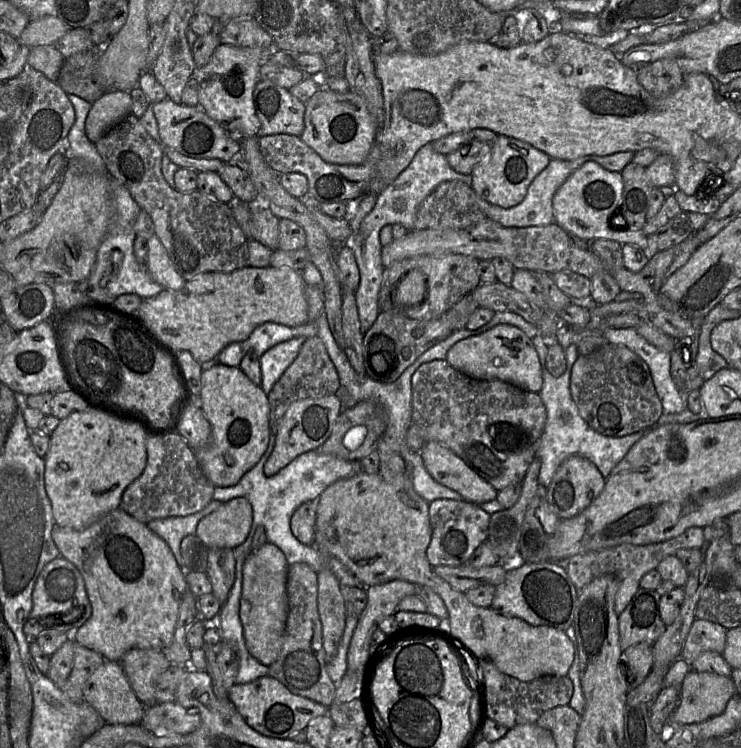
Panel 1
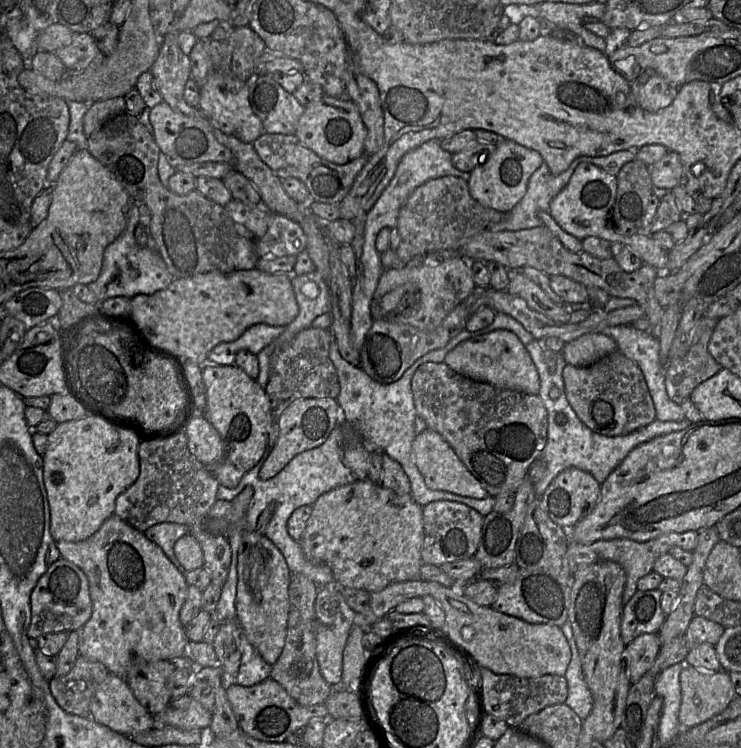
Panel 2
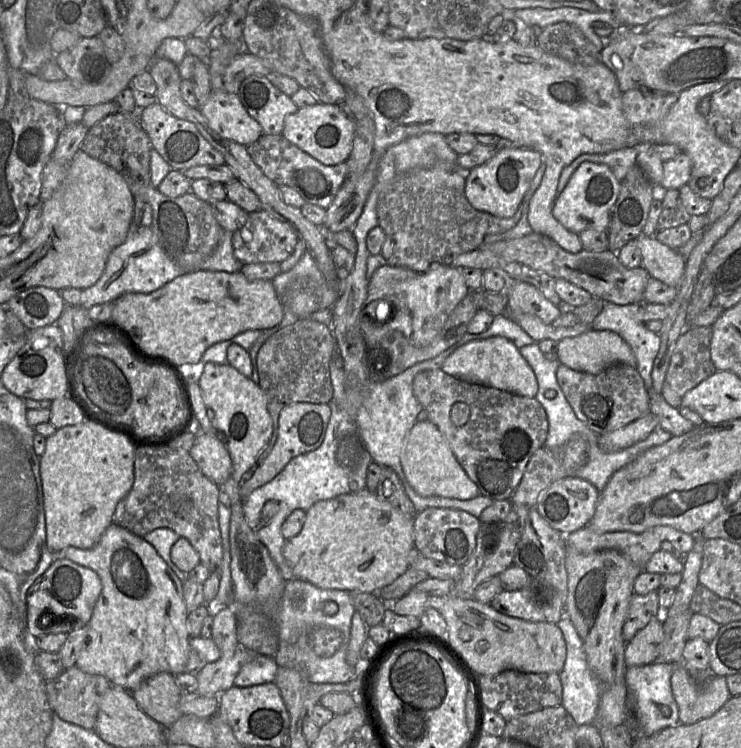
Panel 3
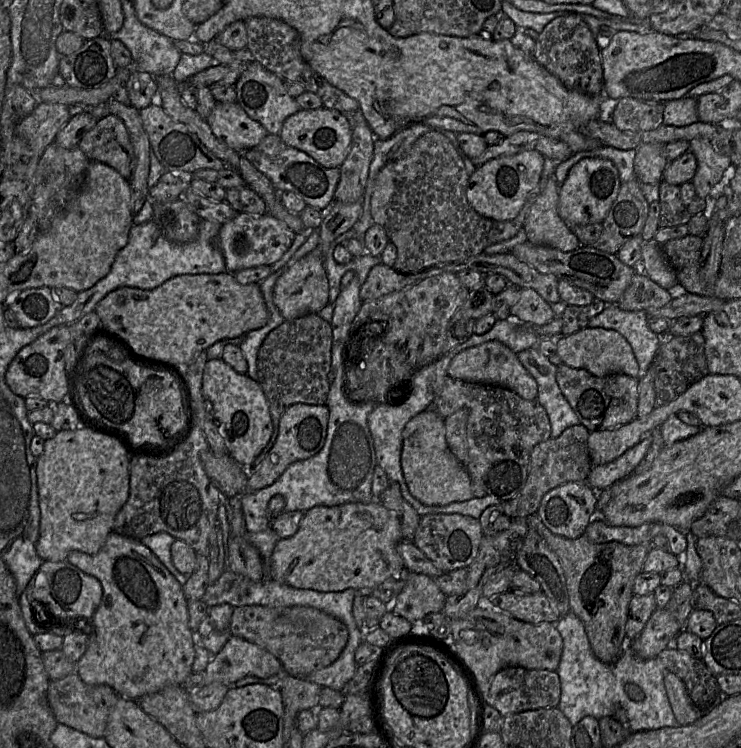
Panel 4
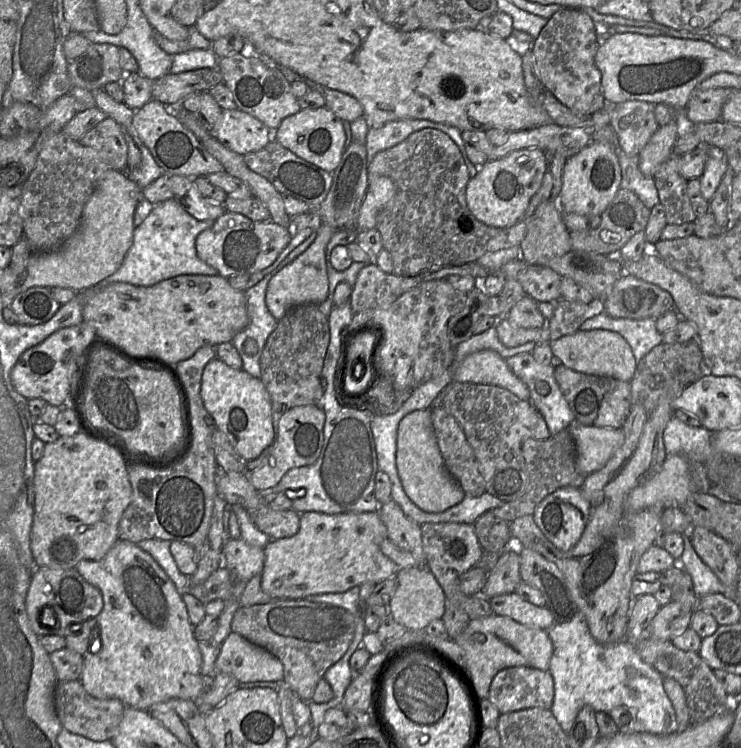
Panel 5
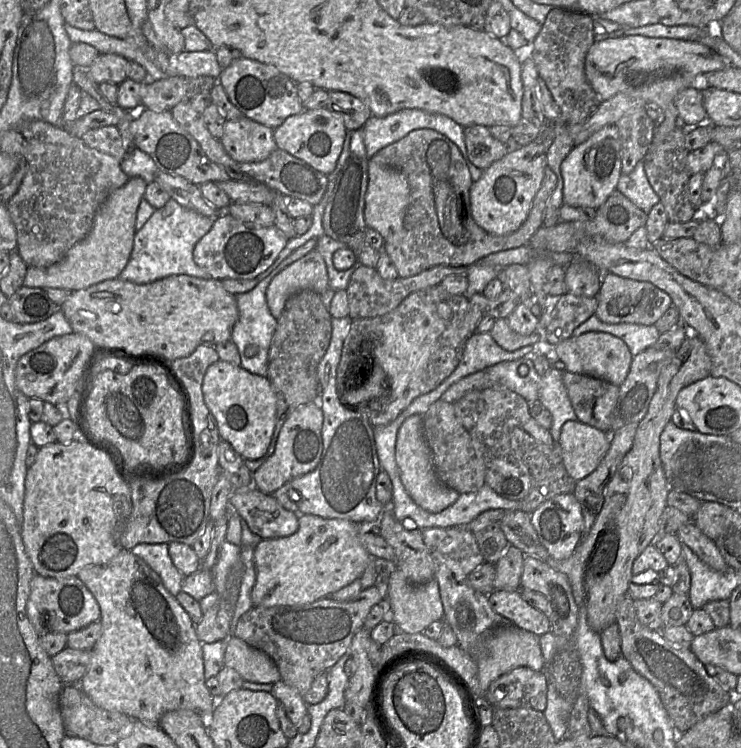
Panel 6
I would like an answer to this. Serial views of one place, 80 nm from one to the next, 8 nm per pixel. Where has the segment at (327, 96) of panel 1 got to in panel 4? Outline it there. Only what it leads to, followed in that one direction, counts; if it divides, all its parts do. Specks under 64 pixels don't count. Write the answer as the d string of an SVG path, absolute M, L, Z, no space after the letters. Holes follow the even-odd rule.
M320 107L313 110L300 109L287 117L282 125L279 136L285 144L296 148L325 168L340 167L348 155L352 127L346 117L335 109Z

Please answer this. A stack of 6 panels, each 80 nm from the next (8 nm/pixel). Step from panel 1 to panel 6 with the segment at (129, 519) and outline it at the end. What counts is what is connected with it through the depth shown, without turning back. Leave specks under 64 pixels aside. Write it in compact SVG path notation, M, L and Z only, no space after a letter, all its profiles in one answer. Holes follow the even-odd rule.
M126 549L106 564L84 567L77 576L100 607L102 633L90 649L87 671L78 683L92 702L102 709L121 712L149 725L159 725L164 713L178 709L208 716L217 699L205 683L202 643L196 635L196 625L176 597L165 588L160 576L143 559Z

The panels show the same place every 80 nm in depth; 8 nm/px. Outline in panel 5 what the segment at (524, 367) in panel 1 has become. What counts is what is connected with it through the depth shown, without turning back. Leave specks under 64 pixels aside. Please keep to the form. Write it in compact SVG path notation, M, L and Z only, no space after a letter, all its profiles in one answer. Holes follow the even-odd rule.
M493 350L468 355L456 368L453 381L500 386L521 400L530 400L527 385L511 371L506 359Z

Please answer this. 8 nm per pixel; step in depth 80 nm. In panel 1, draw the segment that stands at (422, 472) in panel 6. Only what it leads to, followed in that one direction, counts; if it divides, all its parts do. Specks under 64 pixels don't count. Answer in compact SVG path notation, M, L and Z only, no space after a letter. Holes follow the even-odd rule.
M429 440L424 442L419 454L430 476L458 492L464 500L477 505L496 500L498 491L449 448Z

